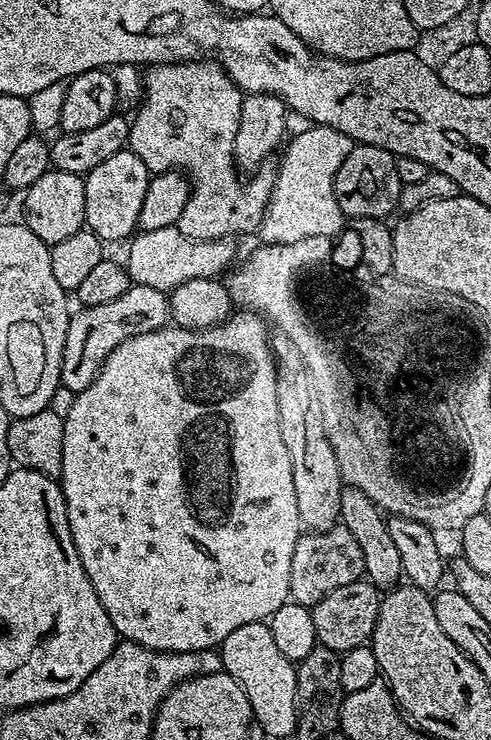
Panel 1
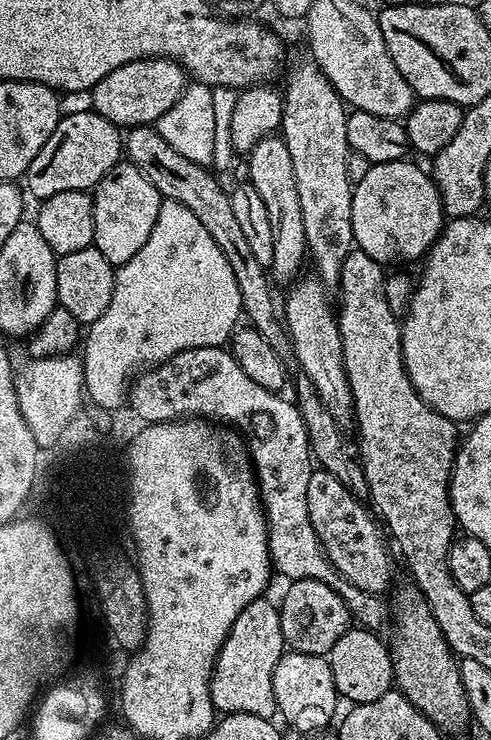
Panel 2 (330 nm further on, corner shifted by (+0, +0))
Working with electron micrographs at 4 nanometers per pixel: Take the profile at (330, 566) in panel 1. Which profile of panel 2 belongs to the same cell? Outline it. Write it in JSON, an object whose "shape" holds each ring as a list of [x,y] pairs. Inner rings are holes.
{"shape":[[[323,470],[313,471],[306,498],[310,506],[310,522],[333,568],[364,592],[387,593],[388,583],[392,580],[389,541],[381,521],[373,515],[369,505],[350,494],[350,490],[334,474]]]}

